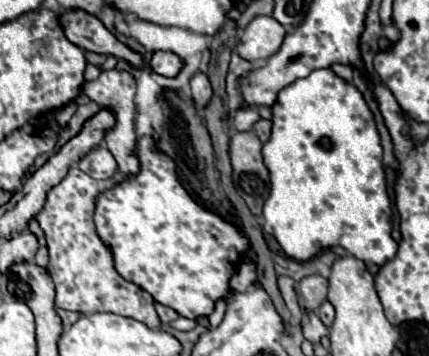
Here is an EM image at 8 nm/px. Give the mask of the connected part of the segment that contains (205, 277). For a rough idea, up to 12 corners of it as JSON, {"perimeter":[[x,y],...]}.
{"perimeter":[[136,148],[96,200],[116,270],[184,318],[228,294],[248,238]]}

